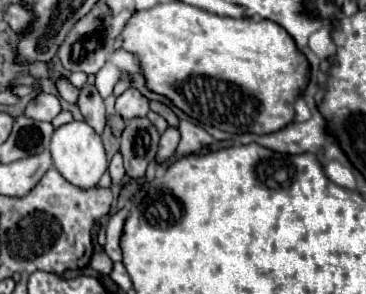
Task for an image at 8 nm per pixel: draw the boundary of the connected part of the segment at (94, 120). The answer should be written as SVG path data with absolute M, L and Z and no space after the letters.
M84 85L80 89L80 99L78 99L78 107L84 115L84 121L98 133L102 135L104 127L106 127L106 113L104 113L104 103L102 97L98 95L96 87L92 85Z

